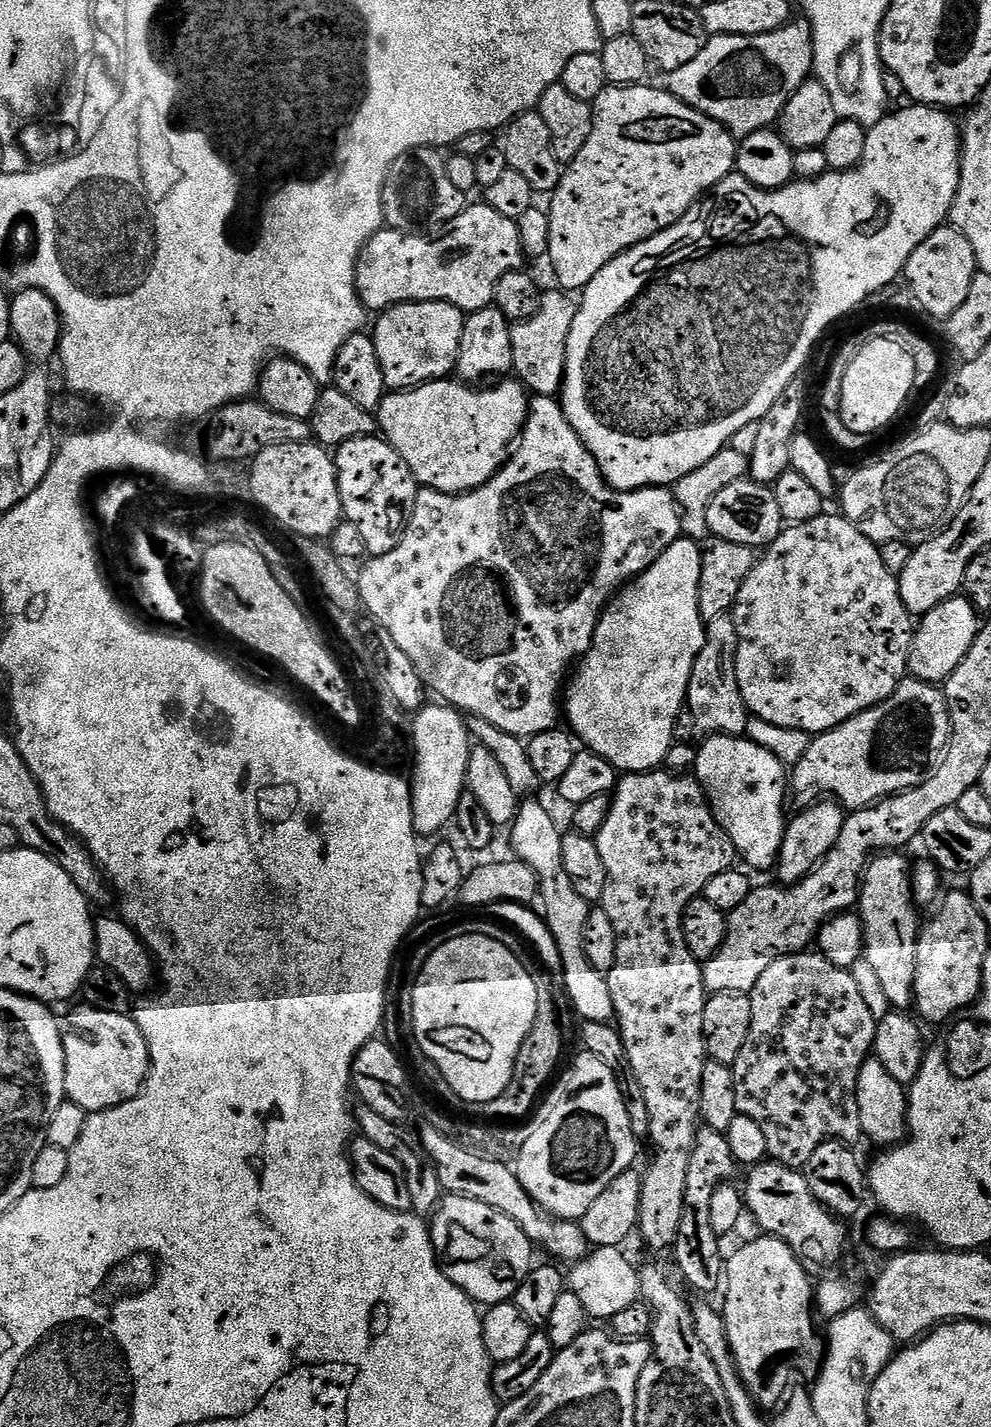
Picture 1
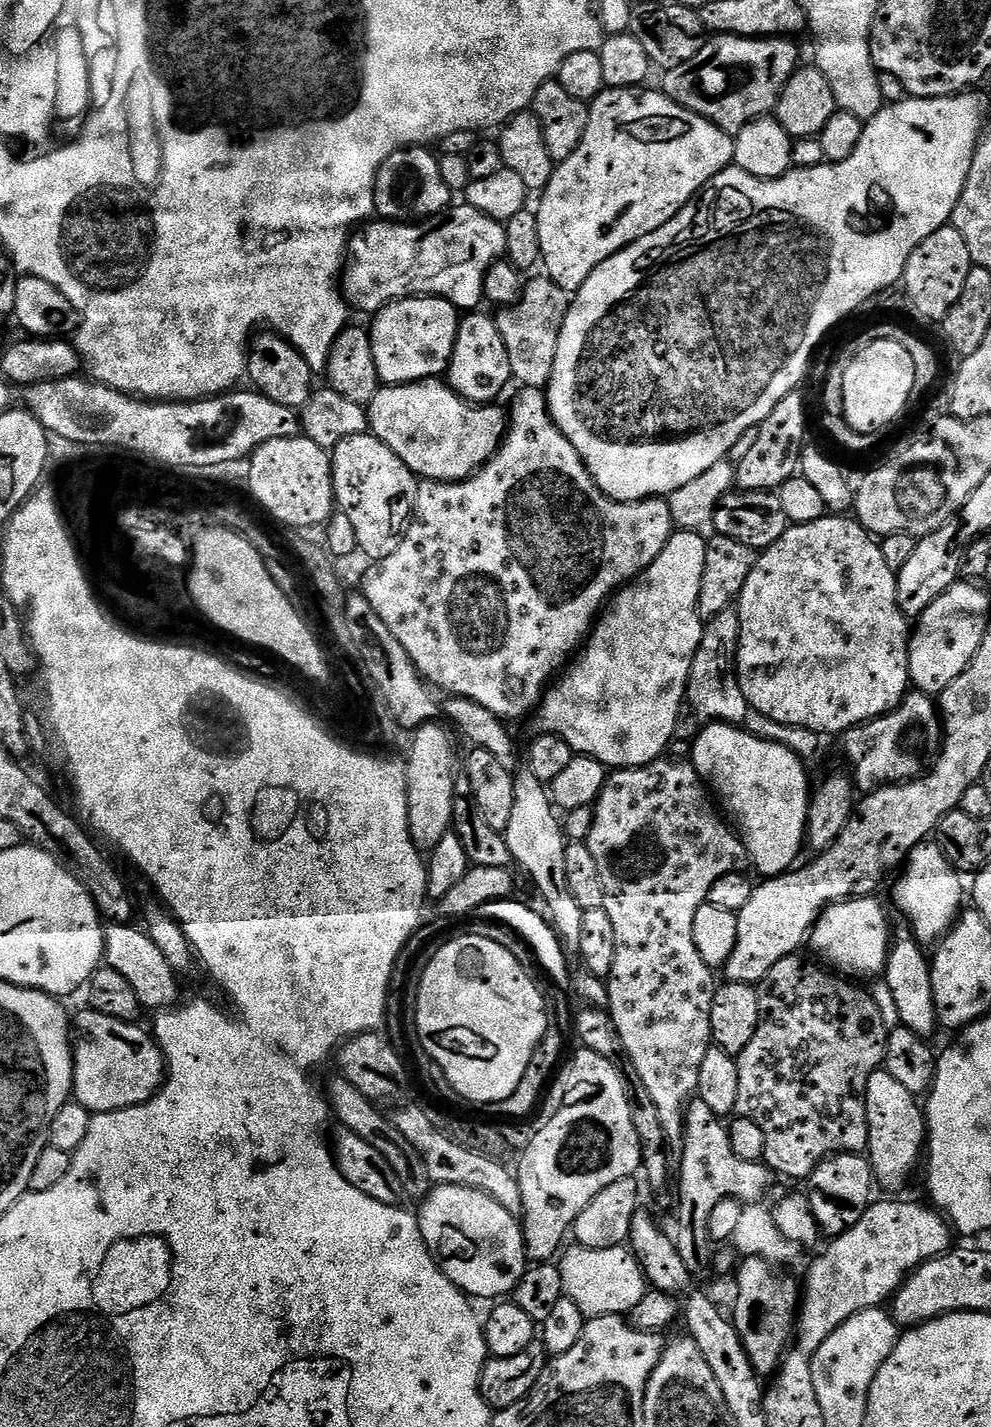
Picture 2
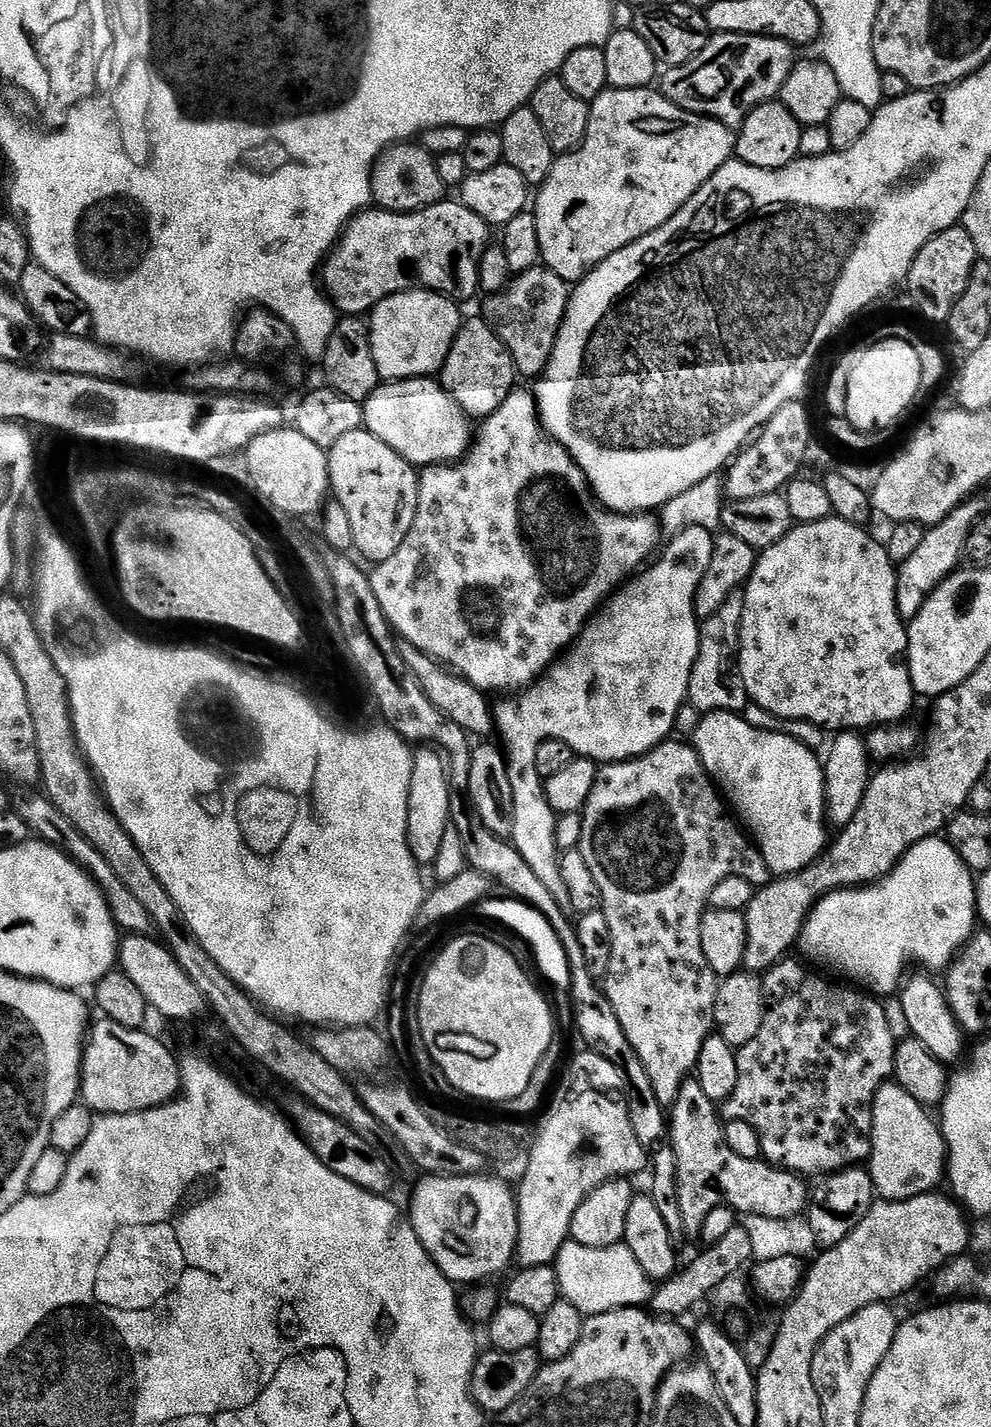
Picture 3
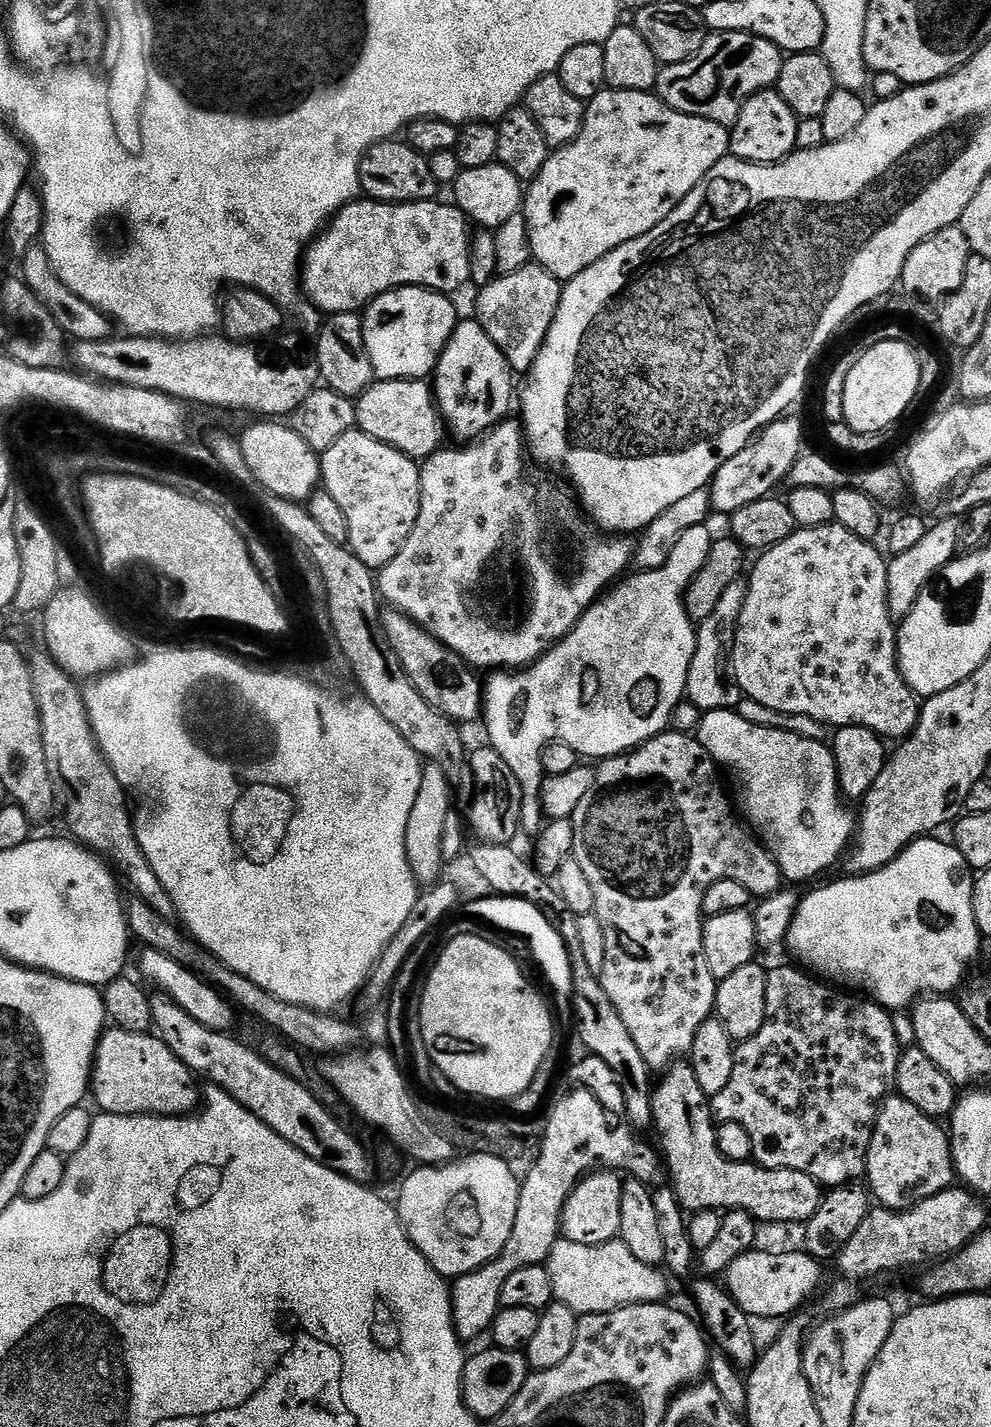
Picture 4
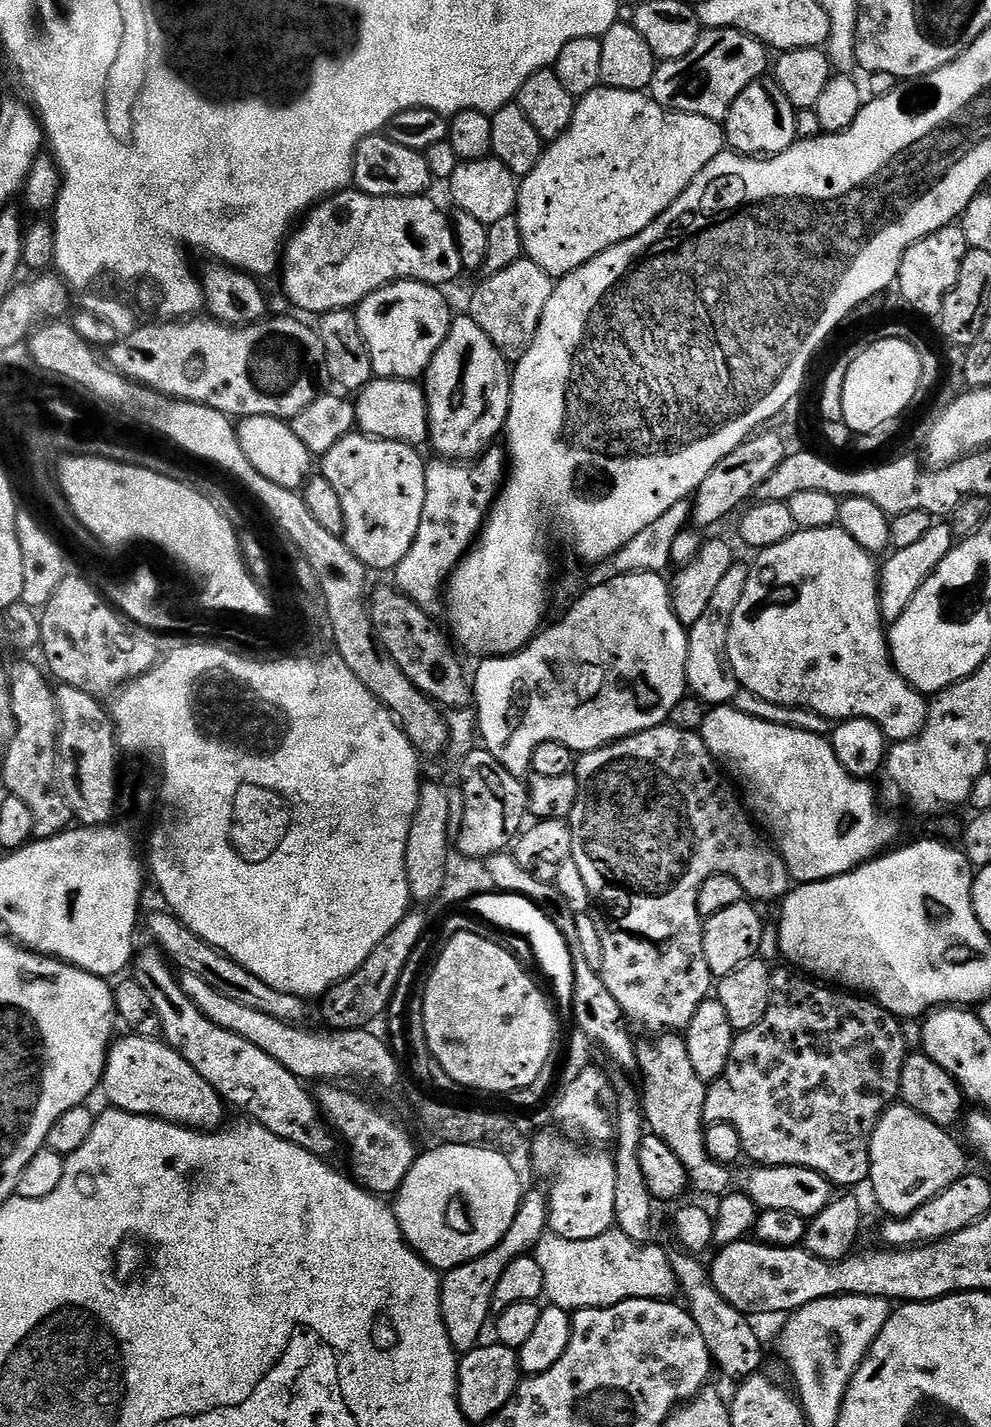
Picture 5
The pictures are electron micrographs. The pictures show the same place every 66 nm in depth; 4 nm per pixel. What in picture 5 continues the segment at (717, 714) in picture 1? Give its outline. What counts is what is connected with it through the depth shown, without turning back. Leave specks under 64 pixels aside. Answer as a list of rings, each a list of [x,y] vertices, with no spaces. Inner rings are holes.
[[[733,563],[729,572],[722,578],[710,598],[710,606],[706,606],[702,618],[688,628],[688,657],[686,658],[686,678],[688,692],[697,700],[703,700],[708,706],[731,705],[736,693],[741,691],[734,670],[728,661],[728,639],[730,638],[730,622],[734,618],[734,610],[738,610],[738,602],[742,602],[742,590],[746,590],[746,578],[749,565]]]

